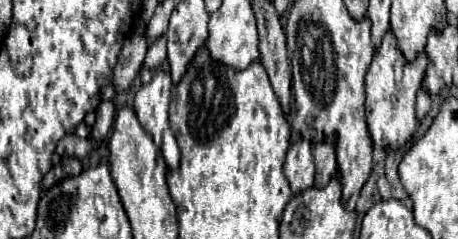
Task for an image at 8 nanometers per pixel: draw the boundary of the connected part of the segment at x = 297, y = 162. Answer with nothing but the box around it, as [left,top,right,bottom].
[283,140,315,194]

